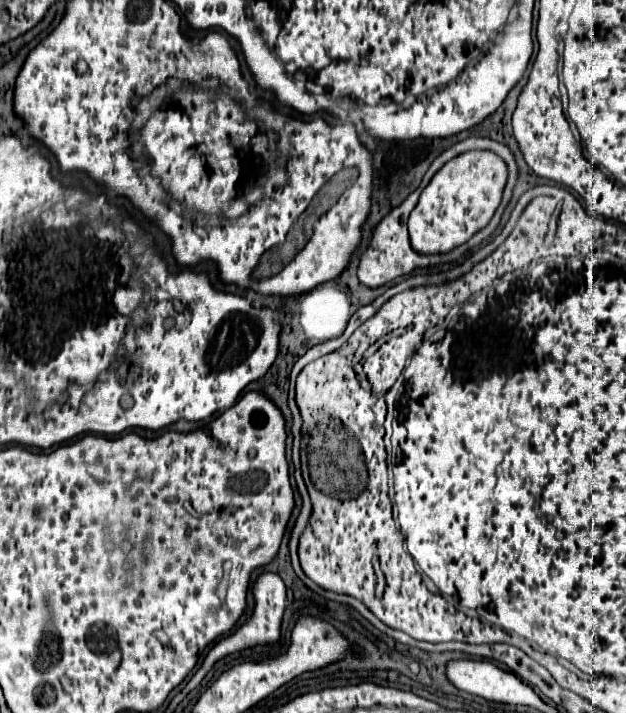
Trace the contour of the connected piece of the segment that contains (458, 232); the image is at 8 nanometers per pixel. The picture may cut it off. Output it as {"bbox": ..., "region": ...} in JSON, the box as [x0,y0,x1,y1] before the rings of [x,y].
{"bbox":[409,151,507,253],"region":[[[469,151],[445,163],[423,189],[409,217],[409,237],[419,253],[447,253],[483,229],[499,207],[507,181],[505,163],[489,151]]]}

